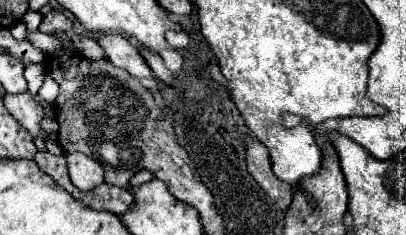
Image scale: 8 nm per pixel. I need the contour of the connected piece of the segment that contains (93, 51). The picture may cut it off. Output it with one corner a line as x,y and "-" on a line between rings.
73,36
71,40
73,40
75,48
81,52
81,56
85,56
89,60
103,60
103,58
107,58
105,50
97,44
97,40
83,38
83,36

